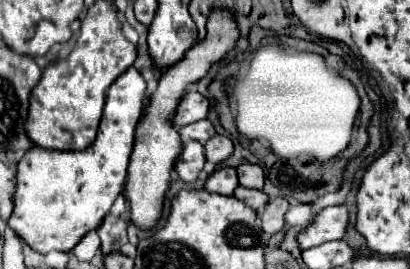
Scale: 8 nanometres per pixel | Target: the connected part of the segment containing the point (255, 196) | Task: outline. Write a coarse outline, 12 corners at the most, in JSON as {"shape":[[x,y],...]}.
{"shape":[[236,187],[234,197],[260,211],[268,197],[262,191]]}

